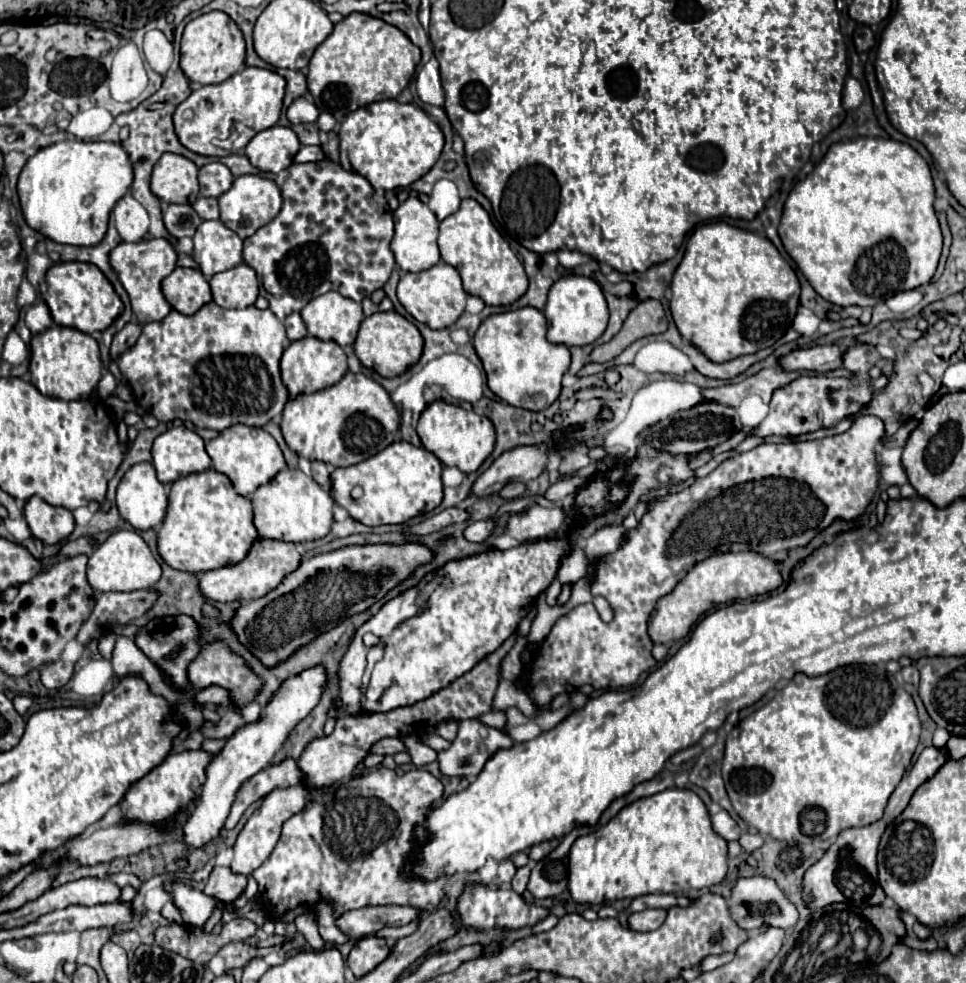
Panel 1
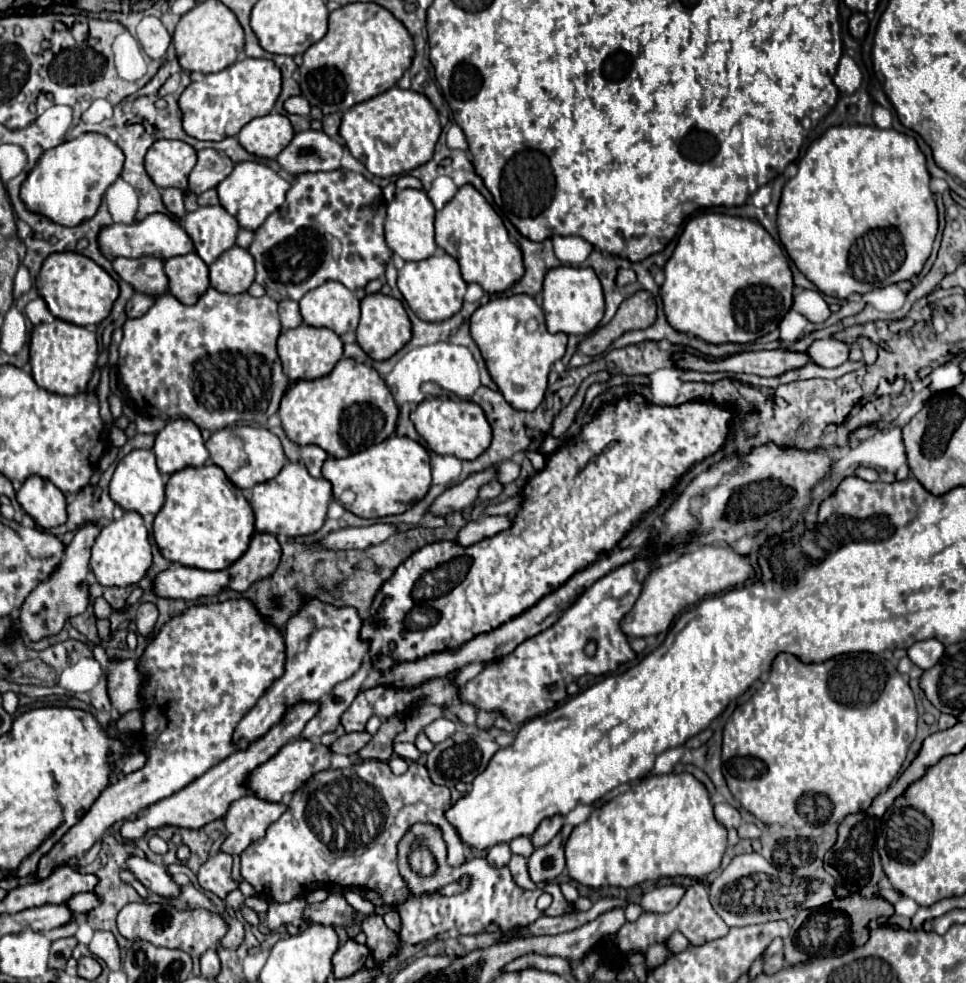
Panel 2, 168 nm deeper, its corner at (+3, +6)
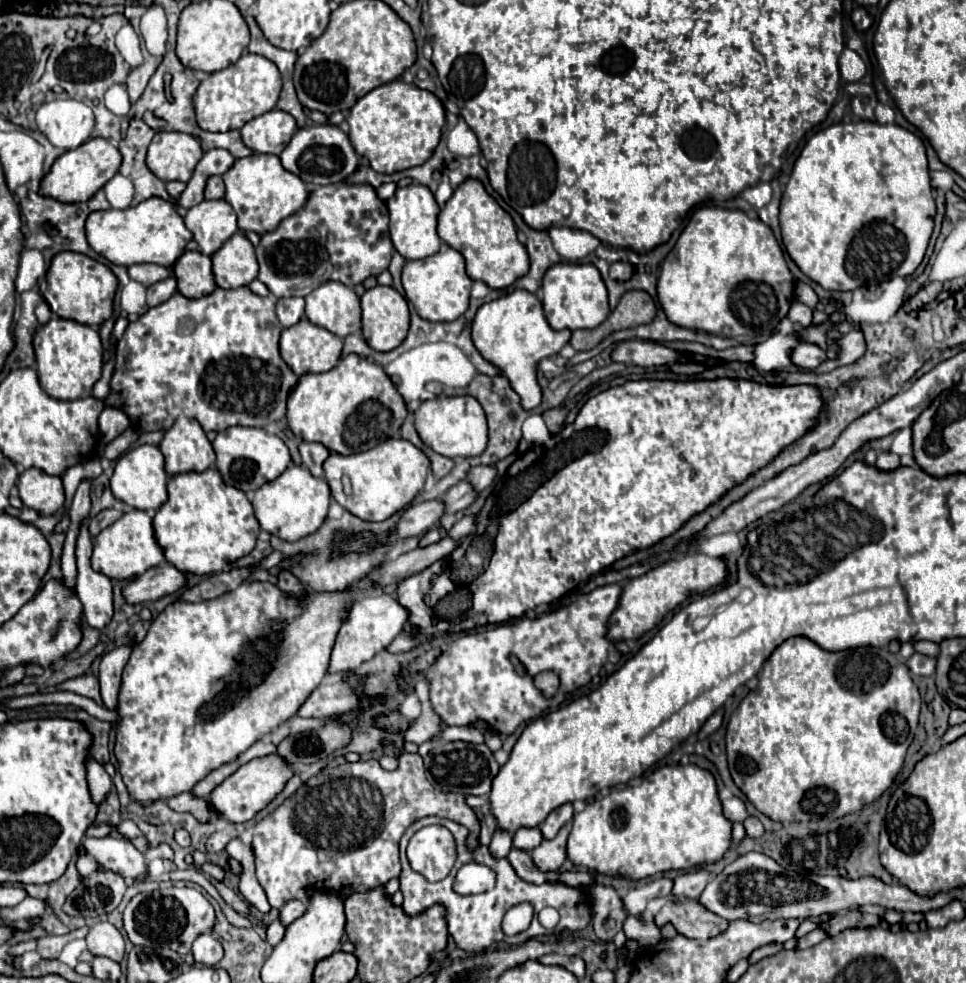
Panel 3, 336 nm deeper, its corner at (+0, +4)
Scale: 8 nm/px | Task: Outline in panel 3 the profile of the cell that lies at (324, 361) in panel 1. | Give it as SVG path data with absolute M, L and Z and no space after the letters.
M302 317L302 321L298 321L298 325L292 325L290 329L282 331L280 355L296 375L324 373L324 371L330 371L340 361L342 339L336 337L334 333L326 331L324 327L318 327L318 325L310 323L306 317Z

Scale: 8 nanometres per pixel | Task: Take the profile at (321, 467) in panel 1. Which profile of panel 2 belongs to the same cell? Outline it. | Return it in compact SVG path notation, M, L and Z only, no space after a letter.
M317 445L301 447L301 459L303 459L311 477L321 477L321 467L327 459L327 453L321 447L317 447Z

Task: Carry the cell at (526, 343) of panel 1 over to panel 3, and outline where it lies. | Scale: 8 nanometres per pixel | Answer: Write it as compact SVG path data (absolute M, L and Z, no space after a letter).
M514 289L478 309L472 325L472 341L482 357L510 379L512 389L522 397L522 407L534 409L542 399L540 385L536 383L536 365L540 359L556 355L570 341L570 329L552 329L544 317L540 299L534 293L526 293L526 289Z

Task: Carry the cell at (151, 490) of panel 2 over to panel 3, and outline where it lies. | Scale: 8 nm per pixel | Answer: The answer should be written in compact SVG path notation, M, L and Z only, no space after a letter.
M140 445L140 447L126 451L118 459L118 463L114 467L114 475L110 479L110 487L112 487L112 493L116 499L124 501L126 505L130 505L134 509L158 509L168 499L166 481L168 481L168 475L164 471L162 451L156 445Z

